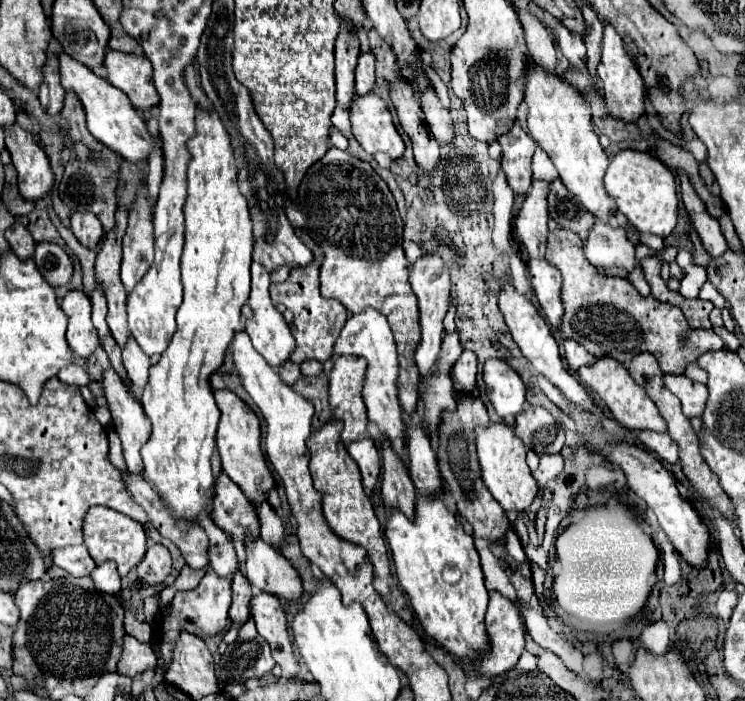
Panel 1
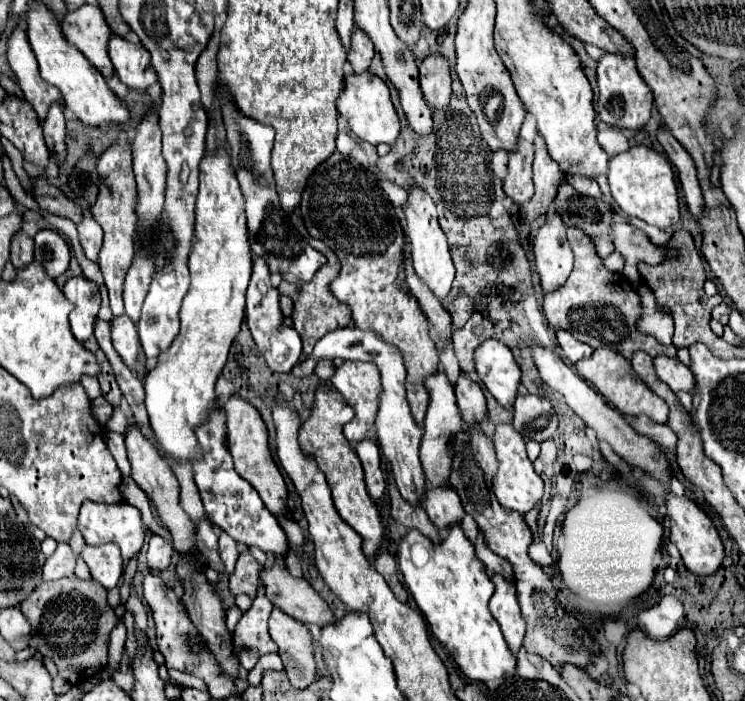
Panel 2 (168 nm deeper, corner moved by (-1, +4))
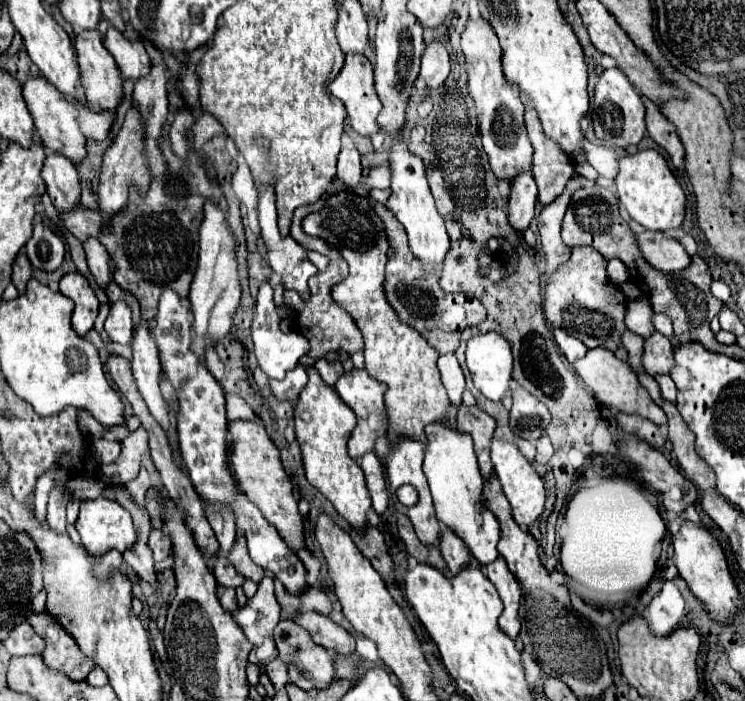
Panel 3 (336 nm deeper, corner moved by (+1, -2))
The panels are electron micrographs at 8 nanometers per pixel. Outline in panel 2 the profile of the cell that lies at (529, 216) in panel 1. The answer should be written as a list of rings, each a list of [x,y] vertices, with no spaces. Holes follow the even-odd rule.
[[[541,137],[535,139],[535,161],[533,161],[533,183],[535,195],[525,205],[525,219],[533,223],[537,217],[545,215],[549,205],[557,195],[557,187],[563,179],[563,171],[559,165],[549,157],[545,141]]]

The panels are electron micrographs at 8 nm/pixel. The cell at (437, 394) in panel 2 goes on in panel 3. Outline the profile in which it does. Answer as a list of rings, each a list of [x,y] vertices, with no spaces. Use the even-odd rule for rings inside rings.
[[[431,423],[425,427],[427,433],[427,453],[423,463],[423,473],[429,481],[433,505],[437,519],[453,529],[457,537],[465,541],[473,557],[487,565],[499,557],[497,543],[499,543],[499,523],[493,517],[485,505],[481,505],[481,489],[483,489],[483,477],[479,473],[477,457],[473,451],[473,441],[467,433],[459,433],[443,423]]]

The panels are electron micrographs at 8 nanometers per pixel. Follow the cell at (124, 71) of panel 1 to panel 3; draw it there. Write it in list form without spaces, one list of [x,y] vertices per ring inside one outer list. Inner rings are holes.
[[[109,27],[103,45],[115,57],[119,71],[125,79],[139,79],[151,71],[151,61],[143,41],[129,41],[121,31]]]

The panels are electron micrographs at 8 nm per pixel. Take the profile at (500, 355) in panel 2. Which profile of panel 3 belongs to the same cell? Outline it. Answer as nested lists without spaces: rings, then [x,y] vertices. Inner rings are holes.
[[[485,333],[467,341],[467,367],[475,387],[491,401],[501,401],[509,389],[513,355],[503,335]]]

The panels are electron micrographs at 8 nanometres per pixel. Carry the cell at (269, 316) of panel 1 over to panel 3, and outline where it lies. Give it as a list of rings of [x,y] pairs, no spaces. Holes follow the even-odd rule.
[[[263,283],[259,287],[259,295],[257,295],[257,305],[255,305],[255,319],[253,319],[253,327],[251,327],[251,335],[253,335],[253,343],[255,343],[255,355],[259,361],[261,371],[271,377],[271,379],[283,379],[285,373],[289,369],[293,369],[297,365],[297,361],[309,351],[309,341],[301,335],[301,333],[290,332],[285,335],[279,329],[279,313],[277,307],[273,303],[273,289],[269,283]]]

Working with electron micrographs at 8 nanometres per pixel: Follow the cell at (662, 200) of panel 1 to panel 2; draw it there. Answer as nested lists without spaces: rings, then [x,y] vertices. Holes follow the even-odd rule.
[[[645,145],[631,147],[609,161],[609,187],[611,195],[621,211],[631,217],[639,217],[645,223],[667,229],[679,221],[679,195],[675,185],[675,173],[671,163]]]

